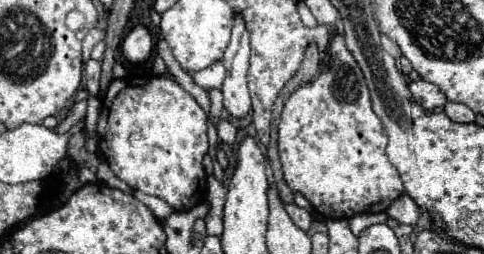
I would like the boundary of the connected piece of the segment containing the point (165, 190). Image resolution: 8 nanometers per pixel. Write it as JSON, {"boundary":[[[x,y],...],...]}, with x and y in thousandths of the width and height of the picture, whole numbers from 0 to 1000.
{"boundary":[[[264,299],[236,307],[211,394],[211,457],[198,504],[202,575],[231,677],[269,740],[314,764],[364,827],[393,827],[426,787],[426,685],[417,622],[430,598],[426,441],[417,417],[355,307],[343,299]]]}

